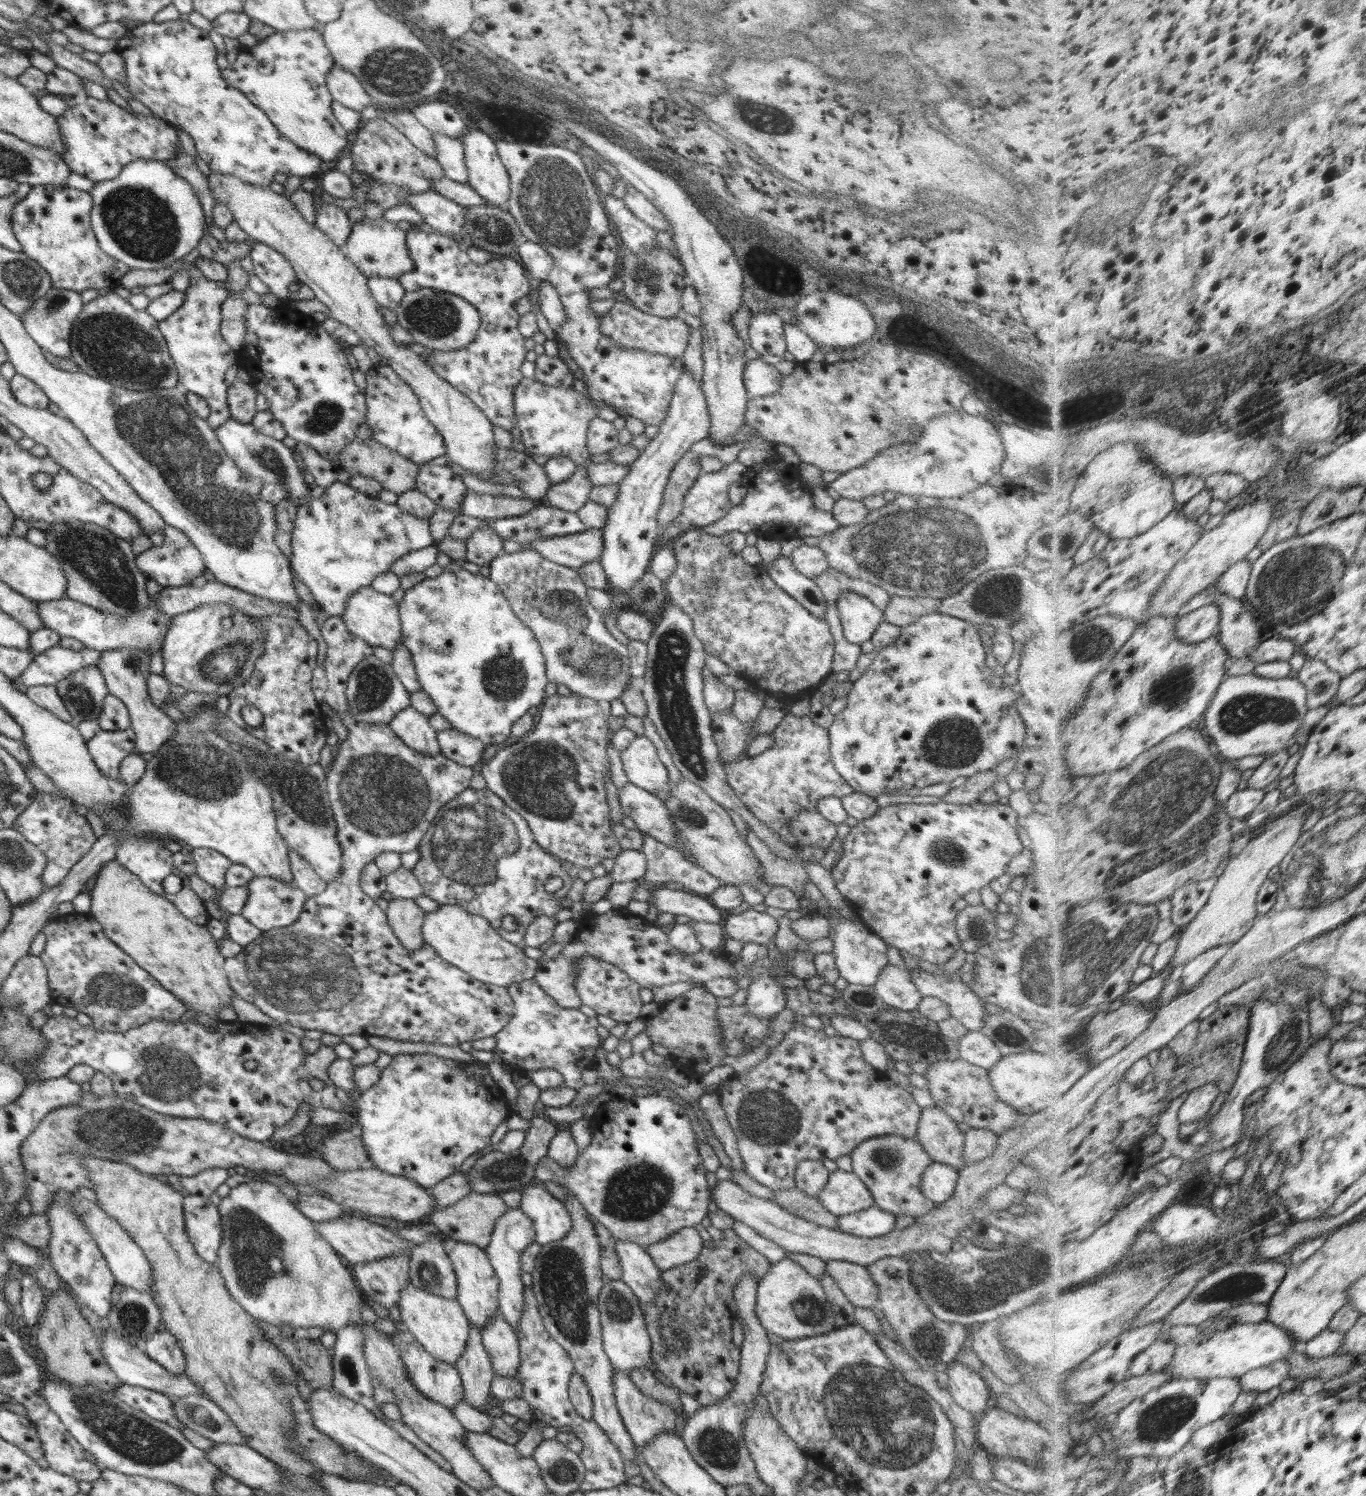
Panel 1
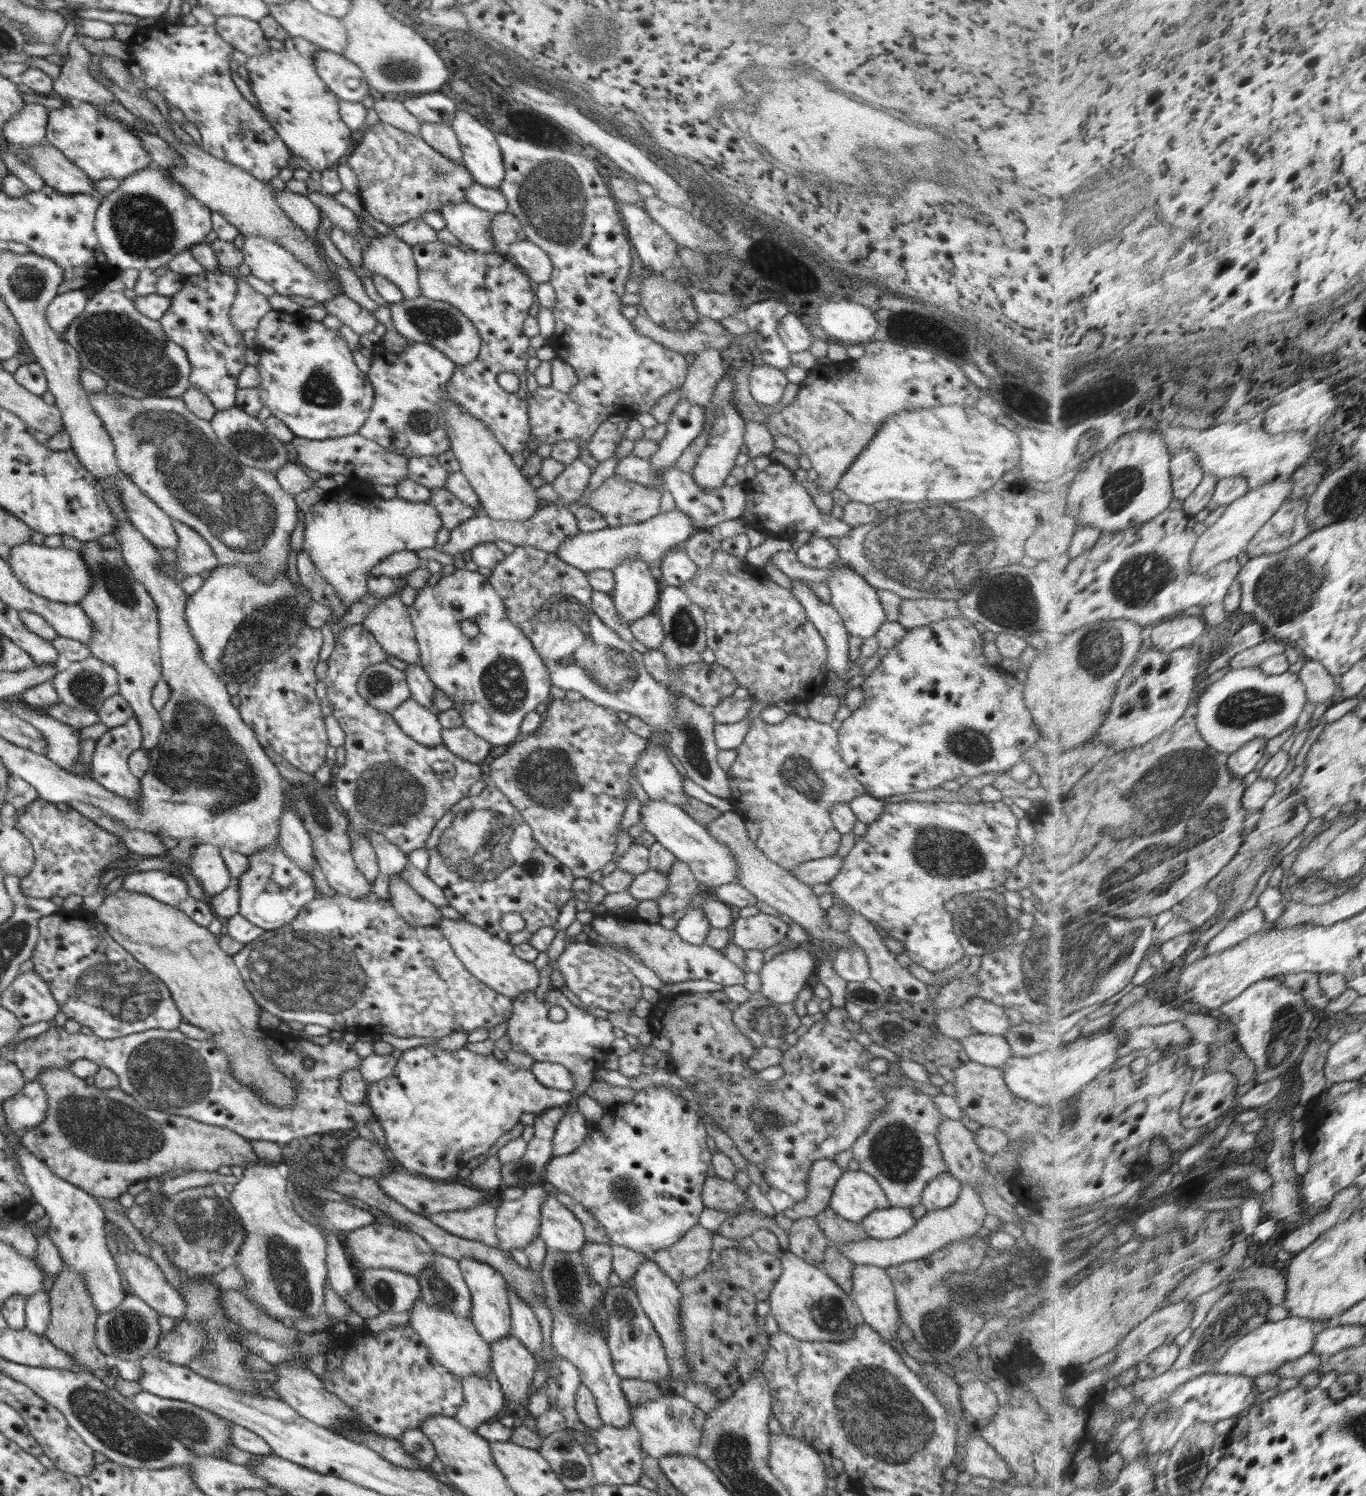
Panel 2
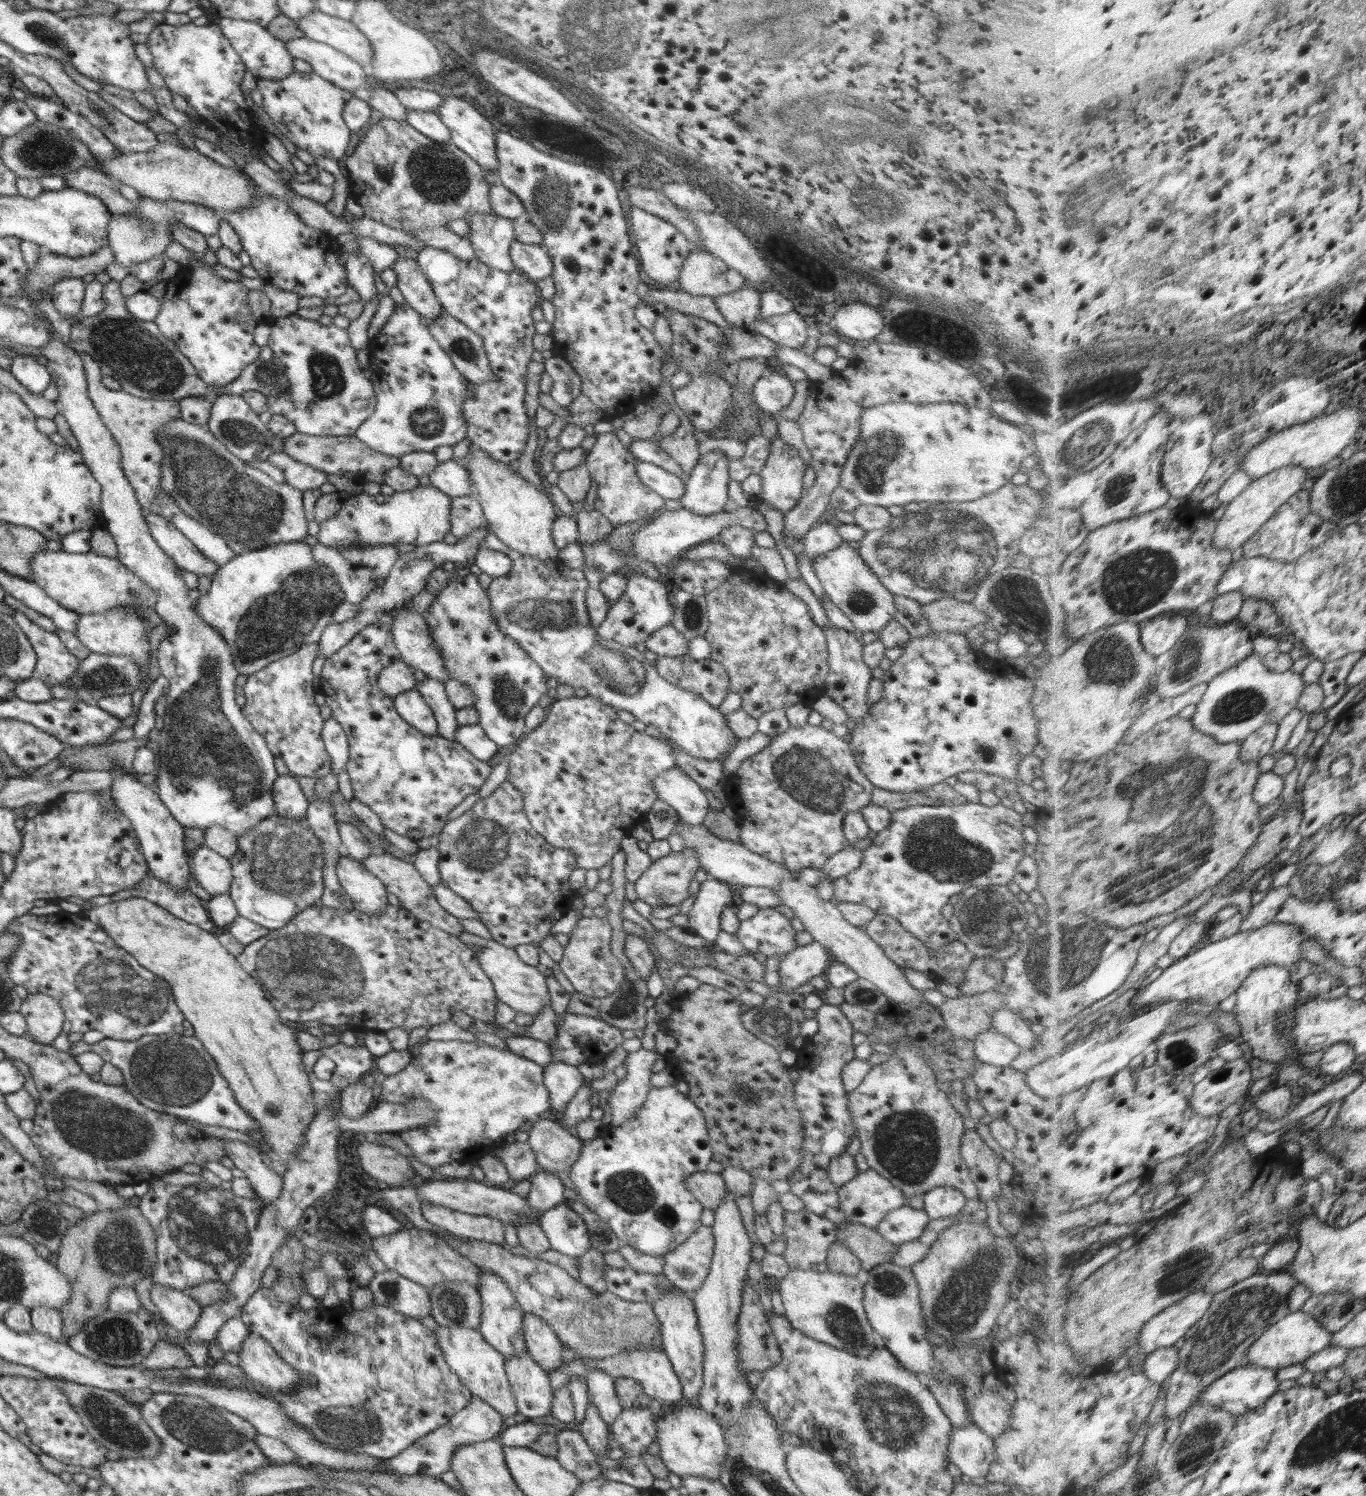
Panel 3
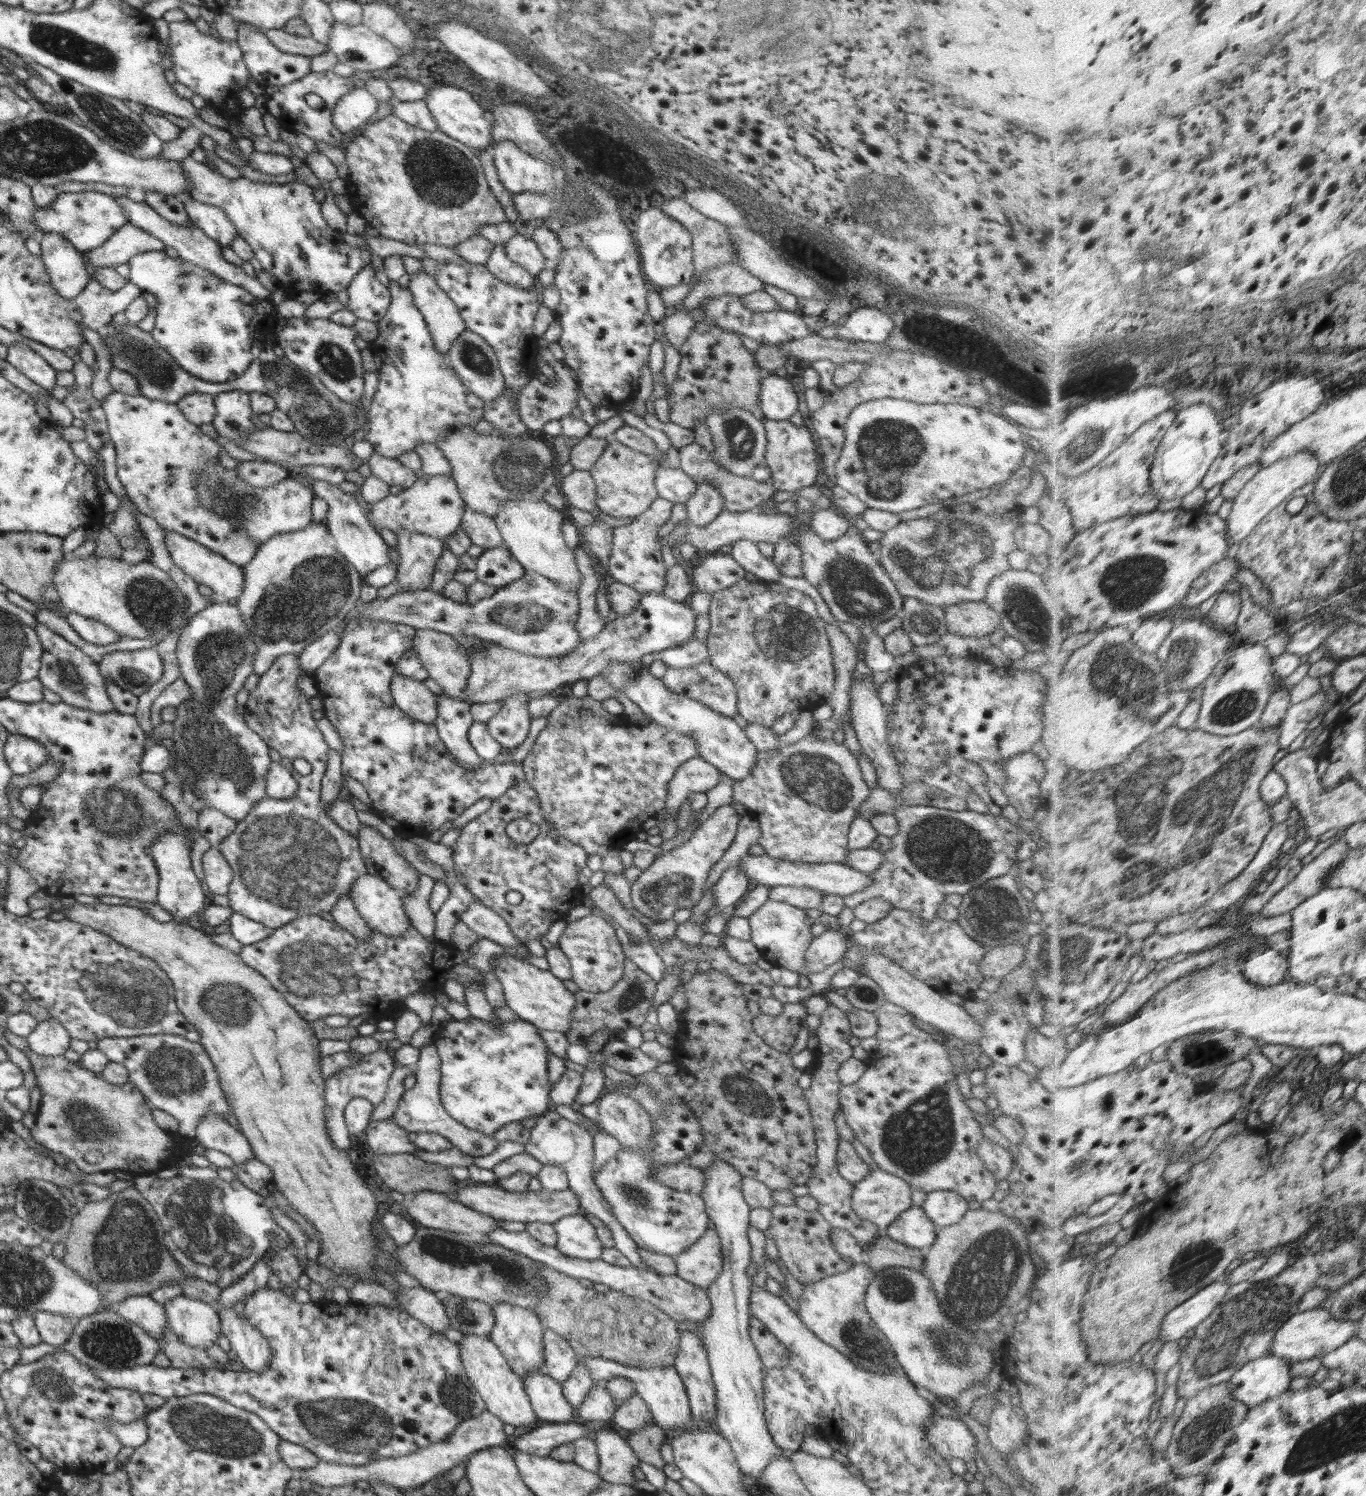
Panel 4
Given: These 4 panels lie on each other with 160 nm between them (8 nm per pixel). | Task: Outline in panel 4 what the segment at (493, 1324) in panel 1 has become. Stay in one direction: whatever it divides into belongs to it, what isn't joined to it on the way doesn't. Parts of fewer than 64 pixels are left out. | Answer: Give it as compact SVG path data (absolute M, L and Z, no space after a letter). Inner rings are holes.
M543 1369L522 1379L524 1392L532 1404L534 1414L547 1423L568 1423L574 1418L574 1410L562 1394L561 1384L554 1381Z

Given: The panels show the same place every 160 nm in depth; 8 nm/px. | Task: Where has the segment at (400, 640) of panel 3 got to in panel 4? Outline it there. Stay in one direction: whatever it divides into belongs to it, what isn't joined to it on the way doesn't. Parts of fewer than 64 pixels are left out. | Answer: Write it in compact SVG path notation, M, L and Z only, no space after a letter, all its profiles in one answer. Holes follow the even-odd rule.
M415 629L413 646L417 650L418 658L428 671L429 678L432 678L442 691L452 698L465 700L466 685L468 685L468 676L470 667L467 654L467 648L462 642L452 638L444 632L436 632L430 629Z

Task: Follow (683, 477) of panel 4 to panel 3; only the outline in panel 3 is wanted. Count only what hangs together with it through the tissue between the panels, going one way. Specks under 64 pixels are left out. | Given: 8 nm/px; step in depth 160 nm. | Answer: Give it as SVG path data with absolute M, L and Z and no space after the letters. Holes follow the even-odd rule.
M636 460L635 472L642 484L657 492L665 500L679 500L685 494L684 482L680 482L680 478L654 464Z

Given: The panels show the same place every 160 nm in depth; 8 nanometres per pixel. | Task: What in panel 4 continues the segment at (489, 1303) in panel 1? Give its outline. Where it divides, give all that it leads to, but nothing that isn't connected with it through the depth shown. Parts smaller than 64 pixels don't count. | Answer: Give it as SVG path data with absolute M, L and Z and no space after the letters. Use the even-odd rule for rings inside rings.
M498 1302L492 1306L495 1314L495 1323L492 1327L489 1339L502 1351L504 1359L510 1369L520 1379L528 1377L530 1373L544 1368L543 1353L543 1324L536 1312L526 1310L521 1306Z

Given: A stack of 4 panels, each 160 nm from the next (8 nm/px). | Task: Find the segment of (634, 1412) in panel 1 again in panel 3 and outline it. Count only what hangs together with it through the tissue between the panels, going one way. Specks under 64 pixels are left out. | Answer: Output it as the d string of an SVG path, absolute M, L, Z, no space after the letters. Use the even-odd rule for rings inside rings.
M680 1403L670 1407L664 1416L656 1419L656 1439L660 1447L660 1458L669 1472L678 1476L697 1476L708 1480L719 1480L721 1468L727 1455L728 1444L724 1442L723 1429L715 1417L698 1406Z

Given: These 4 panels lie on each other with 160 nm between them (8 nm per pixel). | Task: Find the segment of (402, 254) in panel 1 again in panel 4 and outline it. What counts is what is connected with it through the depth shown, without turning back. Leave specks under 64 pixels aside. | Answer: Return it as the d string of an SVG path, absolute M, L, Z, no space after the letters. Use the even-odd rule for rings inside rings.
M430 270L410 274L407 286L420 310L438 352L446 355L452 343L467 329L458 306L442 290Z

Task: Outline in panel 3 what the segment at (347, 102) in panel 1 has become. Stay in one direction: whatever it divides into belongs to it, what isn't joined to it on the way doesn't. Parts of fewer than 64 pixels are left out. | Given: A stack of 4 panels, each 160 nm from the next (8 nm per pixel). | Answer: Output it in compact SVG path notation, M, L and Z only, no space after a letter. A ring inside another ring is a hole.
M300 37L289 40L285 47L293 58L306 60L314 73L340 90L354 94L358 88L368 87L368 70L329 44Z

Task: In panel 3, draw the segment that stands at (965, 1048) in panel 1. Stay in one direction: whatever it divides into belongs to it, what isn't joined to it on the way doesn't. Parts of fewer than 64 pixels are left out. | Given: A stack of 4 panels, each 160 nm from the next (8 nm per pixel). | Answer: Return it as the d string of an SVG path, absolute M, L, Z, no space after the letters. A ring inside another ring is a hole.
M992 1029L978 1034L972 1042L974 1052L980 1062L999 1067L1013 1066L1013 1061L1022 1049L1006 1036Z

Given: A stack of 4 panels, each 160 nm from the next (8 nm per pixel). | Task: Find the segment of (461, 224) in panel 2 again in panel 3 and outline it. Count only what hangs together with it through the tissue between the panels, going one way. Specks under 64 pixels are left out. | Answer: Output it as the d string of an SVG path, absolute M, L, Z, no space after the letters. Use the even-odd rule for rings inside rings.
M473 214L466 217L471 231L466 240L474 247L476 259L484 264L512 272L515 270L509 255L509 248L514 242L512 219L490 214Z

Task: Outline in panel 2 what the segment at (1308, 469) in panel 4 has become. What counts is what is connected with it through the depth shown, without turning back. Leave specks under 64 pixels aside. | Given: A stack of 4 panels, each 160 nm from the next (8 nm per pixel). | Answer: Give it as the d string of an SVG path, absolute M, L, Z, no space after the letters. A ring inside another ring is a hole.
M1283 477L1268 482L1267 485L1252 489L1246 497L1236 498L1236 502L1229 504L1228 510L1220 520L1209 527L1206 533L1200 537L1195 548L1195 554L1191 559L1191 570L1196 574L1202 574L1212 570L1218 564L1247 552L1255 536L1272 520L1272 517L1282 508L1294 493L1294 480Z

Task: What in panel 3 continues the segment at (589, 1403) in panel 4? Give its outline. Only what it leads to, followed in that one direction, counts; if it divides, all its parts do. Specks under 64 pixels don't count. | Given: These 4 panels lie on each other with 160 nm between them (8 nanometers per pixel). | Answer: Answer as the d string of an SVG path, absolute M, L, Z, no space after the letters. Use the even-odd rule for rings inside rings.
M594 1371L587 1374L589 1400L600 1413L602 1421L609 1426L624 1410L616 1395L615 1382L616 1380L612 1376L604 1374L604 1372Z

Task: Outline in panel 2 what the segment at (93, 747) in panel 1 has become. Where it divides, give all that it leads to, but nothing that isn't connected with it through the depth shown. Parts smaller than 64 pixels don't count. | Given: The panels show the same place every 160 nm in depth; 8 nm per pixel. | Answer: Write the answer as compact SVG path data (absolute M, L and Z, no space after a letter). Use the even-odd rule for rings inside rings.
M135 716L129 718L122 726L110 728L96 741L95 751L91 760L89 777L110 790L119 798L129 800L134 804L141 795L140 779L136 778L128 766L129 756L143 746L143 736L140 723Z

